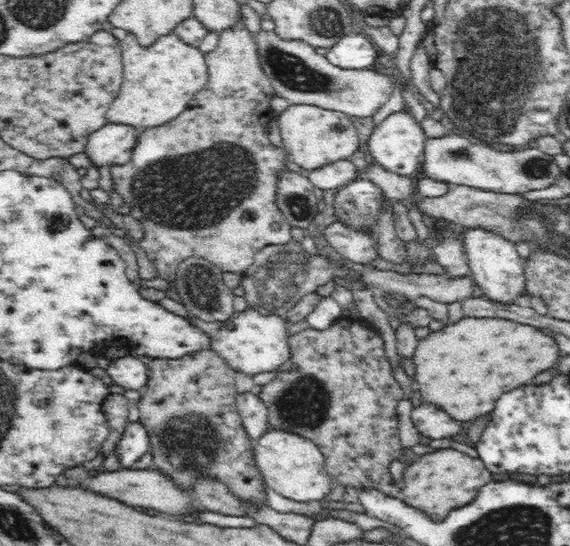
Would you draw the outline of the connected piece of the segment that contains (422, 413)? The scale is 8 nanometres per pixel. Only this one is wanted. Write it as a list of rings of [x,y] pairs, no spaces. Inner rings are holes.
[[[422,404],[418,408],[413,408],[411,419],[418,432],[432,440],[461,434],[460,422],[455,418],[450,418],[446,412],[438,410],[434,404]]]

